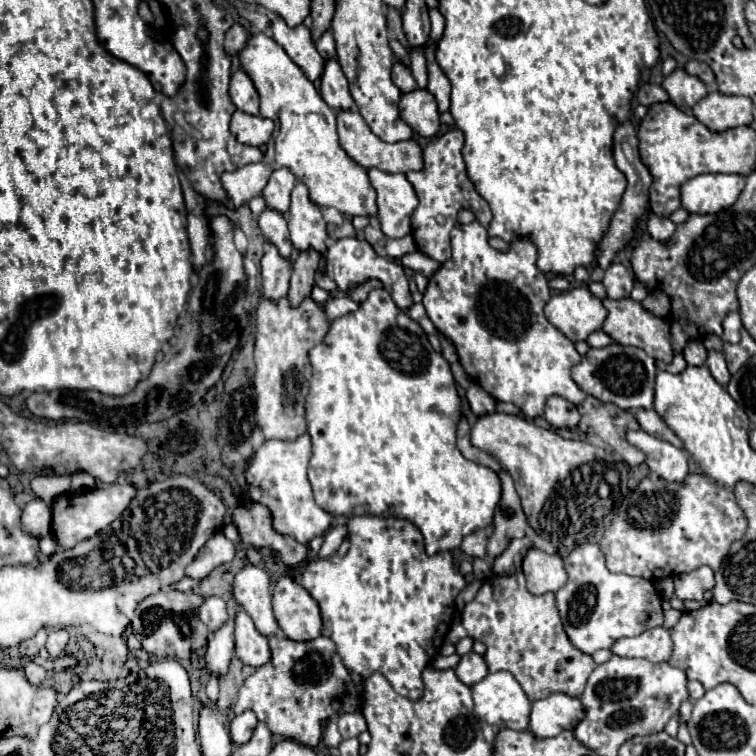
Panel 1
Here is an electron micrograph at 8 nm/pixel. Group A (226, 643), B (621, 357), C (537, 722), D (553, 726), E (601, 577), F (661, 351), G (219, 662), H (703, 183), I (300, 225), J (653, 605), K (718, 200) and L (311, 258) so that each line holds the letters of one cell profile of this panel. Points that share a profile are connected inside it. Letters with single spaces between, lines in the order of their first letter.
A G
B
C D
E J
F
H K
I
L

